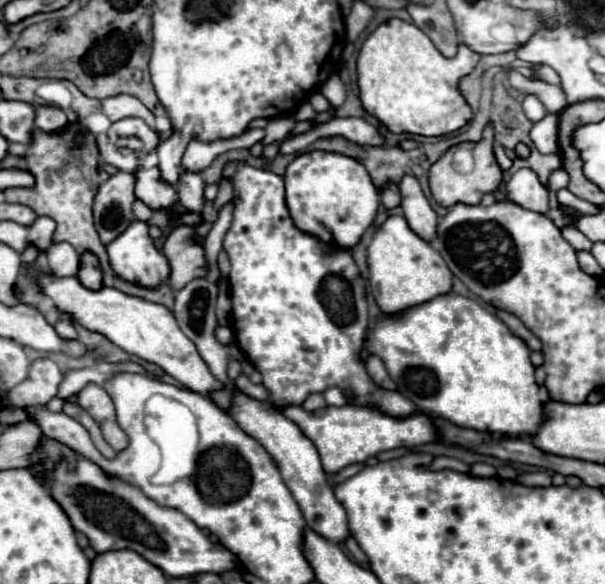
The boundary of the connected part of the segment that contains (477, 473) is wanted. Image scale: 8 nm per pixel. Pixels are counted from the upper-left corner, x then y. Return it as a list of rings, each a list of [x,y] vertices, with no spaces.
[[[474,463],[470,467],[470,473],[474,477],[494,477],[496,475],[496,469],[492,465],[486,465],[486,463]]]

